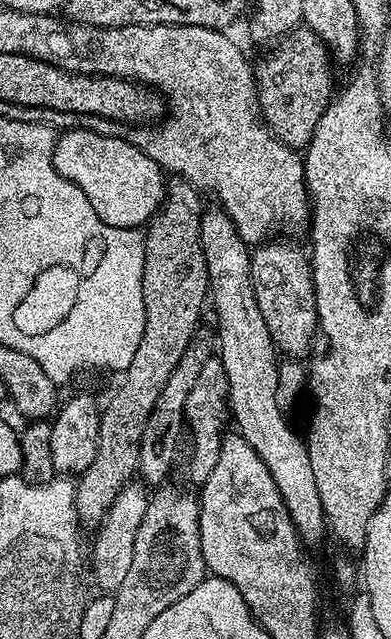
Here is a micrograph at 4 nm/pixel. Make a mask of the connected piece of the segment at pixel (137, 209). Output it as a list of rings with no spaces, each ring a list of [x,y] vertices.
[[[79,125],[62,130],[53,150],[53,164],[67,181],[83,189],[83,197],[91,201],[91,209],[112,227],[144,228],[165,201],[166,172],[147,153],[120,137],[107,137]]]

